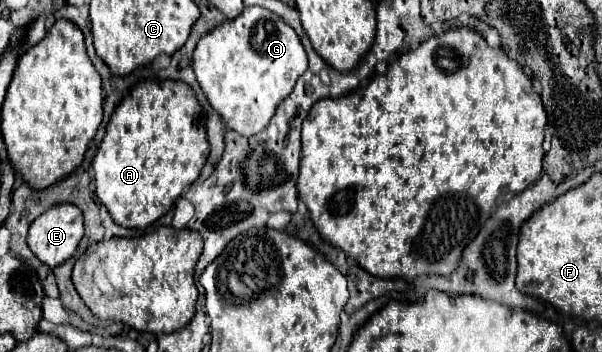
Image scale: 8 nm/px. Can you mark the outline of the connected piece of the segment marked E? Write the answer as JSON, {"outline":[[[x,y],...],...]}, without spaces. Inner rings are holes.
{"outline":[[[62,203],[40,215],[28,231],[28,247],[48,267],[68,261],[84,235],[84,217],[76,205]]]}

